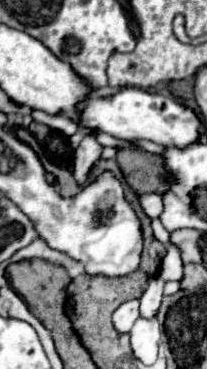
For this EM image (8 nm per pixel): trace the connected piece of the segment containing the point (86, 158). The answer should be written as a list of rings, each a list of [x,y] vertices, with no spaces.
[[[84,136],[82,144],[74,152],[74,178],[78,186],[86,184],[90,168],[100,158],[100,152],[102,152],[102,146],[92,136]]]

